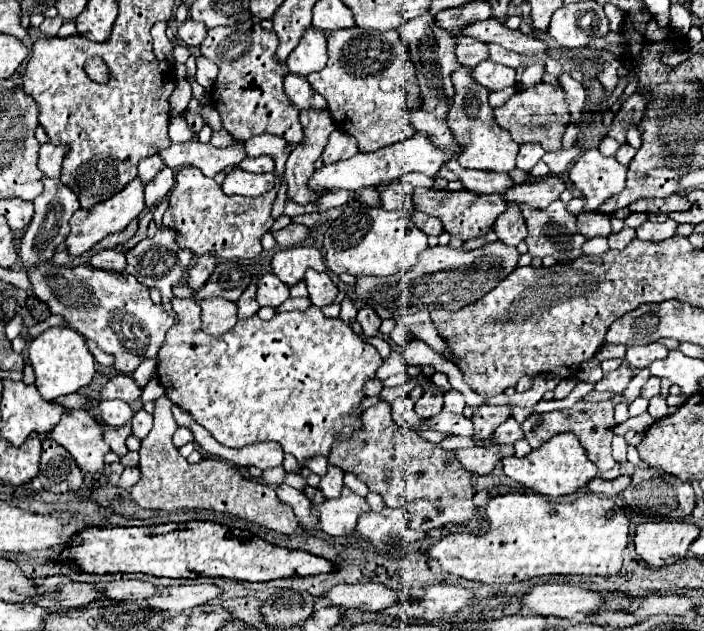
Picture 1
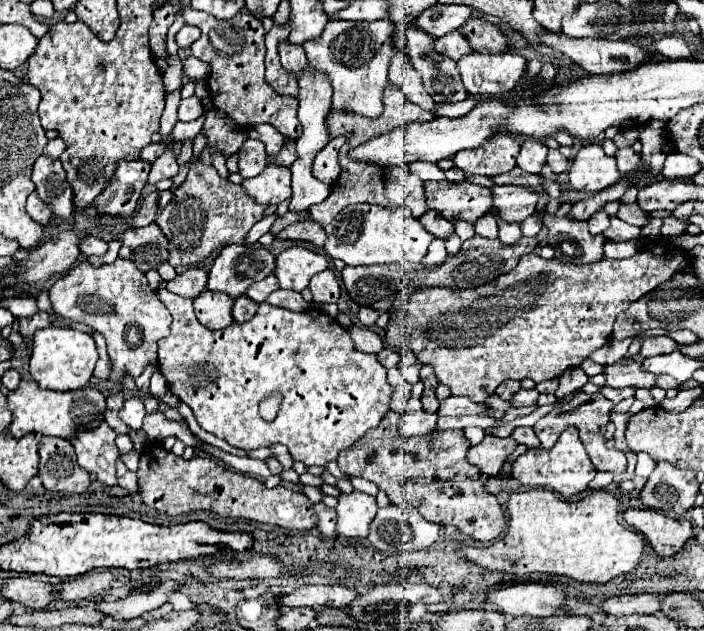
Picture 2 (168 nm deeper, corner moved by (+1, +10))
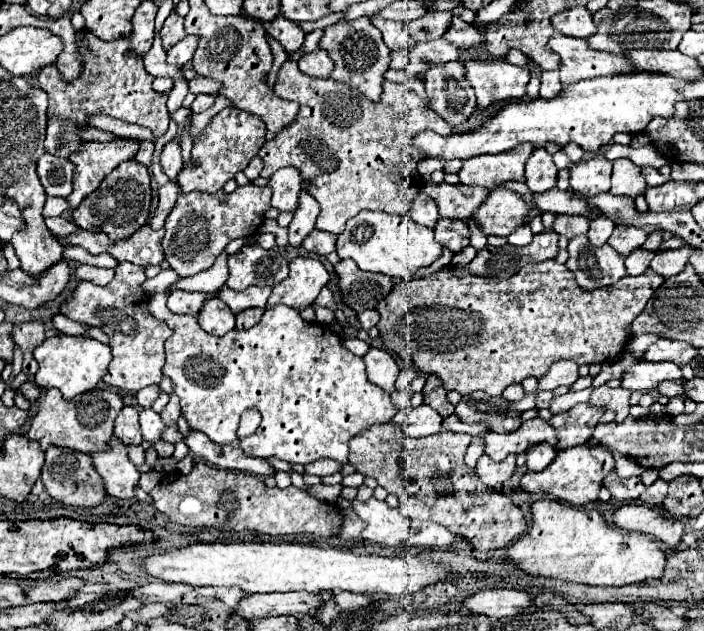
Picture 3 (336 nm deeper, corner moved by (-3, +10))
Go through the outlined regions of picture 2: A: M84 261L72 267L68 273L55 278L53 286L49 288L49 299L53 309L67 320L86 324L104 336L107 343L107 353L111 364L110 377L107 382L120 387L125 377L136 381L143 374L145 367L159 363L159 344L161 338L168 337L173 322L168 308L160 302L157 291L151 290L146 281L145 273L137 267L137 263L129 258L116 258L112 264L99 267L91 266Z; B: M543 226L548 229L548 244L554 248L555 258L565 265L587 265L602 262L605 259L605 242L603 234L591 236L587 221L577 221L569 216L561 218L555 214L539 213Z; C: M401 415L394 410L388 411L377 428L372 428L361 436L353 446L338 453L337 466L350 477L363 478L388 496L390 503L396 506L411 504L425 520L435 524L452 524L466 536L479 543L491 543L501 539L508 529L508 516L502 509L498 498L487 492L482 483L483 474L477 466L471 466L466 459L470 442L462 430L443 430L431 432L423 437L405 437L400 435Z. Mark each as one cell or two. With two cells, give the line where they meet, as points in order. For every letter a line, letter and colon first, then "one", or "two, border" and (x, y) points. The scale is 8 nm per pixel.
A: one
B: one
C: one

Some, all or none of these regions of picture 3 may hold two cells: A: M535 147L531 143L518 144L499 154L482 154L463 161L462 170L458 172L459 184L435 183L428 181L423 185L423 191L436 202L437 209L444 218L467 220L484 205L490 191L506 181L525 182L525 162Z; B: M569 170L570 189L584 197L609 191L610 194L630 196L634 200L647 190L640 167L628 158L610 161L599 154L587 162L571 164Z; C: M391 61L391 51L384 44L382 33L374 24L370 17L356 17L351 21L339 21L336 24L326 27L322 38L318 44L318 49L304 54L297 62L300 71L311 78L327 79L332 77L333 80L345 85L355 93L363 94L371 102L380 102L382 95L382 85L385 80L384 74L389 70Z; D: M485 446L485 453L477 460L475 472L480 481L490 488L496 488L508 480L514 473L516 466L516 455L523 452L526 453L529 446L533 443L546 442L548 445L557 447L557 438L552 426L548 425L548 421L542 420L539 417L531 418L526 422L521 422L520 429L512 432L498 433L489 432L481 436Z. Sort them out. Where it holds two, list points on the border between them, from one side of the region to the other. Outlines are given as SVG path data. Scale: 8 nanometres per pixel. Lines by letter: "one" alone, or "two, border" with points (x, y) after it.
A: two, border (460, 183), (480, 185), (489, 191)
B: two, border (613, 161), (610, 176), (609, 190)
C: two, border (318, 49), (322, 49), (333, 62), (330, 72), (331, 76)
D: two, border (484, 453), (487, 453), (495, 461), (503, 459), (510, 453), (516, 454)

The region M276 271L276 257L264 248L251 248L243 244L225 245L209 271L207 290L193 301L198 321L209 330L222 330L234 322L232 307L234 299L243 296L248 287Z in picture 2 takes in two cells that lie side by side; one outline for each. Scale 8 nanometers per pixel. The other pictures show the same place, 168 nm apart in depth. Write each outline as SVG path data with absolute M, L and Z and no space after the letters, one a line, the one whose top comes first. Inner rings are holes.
M243 244L225 245L222 252L215 259L209 271L207 289L214 292L223 292L230 298L243 296L248 287L263 278L268 278L276 271L276 257L264 248L251 248Z
M204 290L193 301L198 321L209 330L222 330L234 322L232 317L234 298L223 292Z

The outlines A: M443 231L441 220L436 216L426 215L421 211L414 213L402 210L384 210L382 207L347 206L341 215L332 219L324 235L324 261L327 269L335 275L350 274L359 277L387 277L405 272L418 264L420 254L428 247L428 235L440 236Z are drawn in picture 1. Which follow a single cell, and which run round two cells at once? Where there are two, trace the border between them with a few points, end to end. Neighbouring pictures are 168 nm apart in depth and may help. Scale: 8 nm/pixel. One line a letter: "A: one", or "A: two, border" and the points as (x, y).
A: two, border (412, 213), (411, 221), (427, 235)

